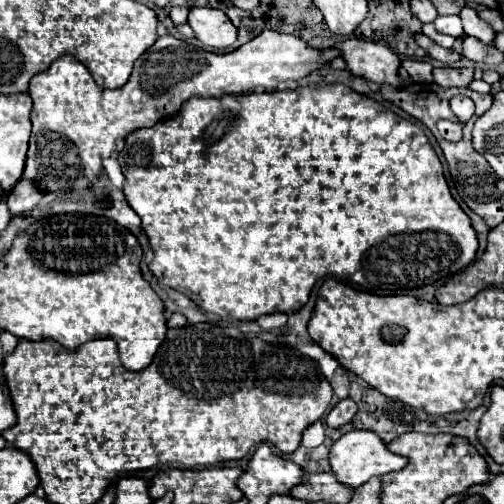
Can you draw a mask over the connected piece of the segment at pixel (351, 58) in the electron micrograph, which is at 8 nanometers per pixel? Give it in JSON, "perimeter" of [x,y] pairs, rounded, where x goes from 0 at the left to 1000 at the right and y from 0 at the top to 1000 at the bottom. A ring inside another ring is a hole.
{"perimeter":[[[696,75],[685,83],[661,87],[661,95],[673,99],[673,107],[688,127],[688,139],[700,151],[716,151],[740,163],[768,163],[788,175],[800,167],[812,167],[812,159],[808,163],[792,159],[788,151],[788,135],[796,131],[792,111],[768,91]]]}

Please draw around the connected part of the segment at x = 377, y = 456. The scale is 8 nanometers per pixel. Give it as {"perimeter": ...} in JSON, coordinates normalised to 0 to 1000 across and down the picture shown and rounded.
{"perimeter":[[[696,853],[696,857],[681,861],[661,881],[657,901],[653,901],[653,917],[657,917],[657,929],[661,929],[661,937],[665,937],[673,956],[685,956],[688,964],[712,968],[736,944],[760,944],[760,940],[772,940],[772,937],[804,929],[808,909],[792,905],[792,901],[780,901],[768,889],[768,881],[756,869],[748,869],[748,861],[740,861],[736,853]]]}

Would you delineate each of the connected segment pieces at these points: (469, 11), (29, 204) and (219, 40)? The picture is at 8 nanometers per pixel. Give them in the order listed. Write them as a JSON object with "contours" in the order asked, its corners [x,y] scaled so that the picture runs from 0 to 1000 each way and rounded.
{"contours":[[[[923,12],[923,16],[915,20],[911,32],[915,32],[915,40],[919,40],[923,67],[935,67],[935,71],[950,75],[950,79],[962,83],[962,87],[978,87],[982,63],[978,63],[978,60],[974,60],[958,40],[950,40],[950,32],[946,32],[946,24],[942,24],[938,16]]],[[[38,361],[14,389],[14,409],[22,429],[42,429],[58,417],[65,417],[85,385],[65,369],[65,361]]],[[[379,16],[371,48],[383,56],[387,75],[415,95],[450,95],[470,75],[470,56],[442,20]]]]}

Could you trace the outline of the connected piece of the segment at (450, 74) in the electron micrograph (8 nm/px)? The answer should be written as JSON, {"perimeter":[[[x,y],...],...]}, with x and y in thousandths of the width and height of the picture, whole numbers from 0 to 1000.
{"perimeter":[[[863,135],[859,159],[879,175],[927,171],[938,159],[938,139],[935,135]]]}

